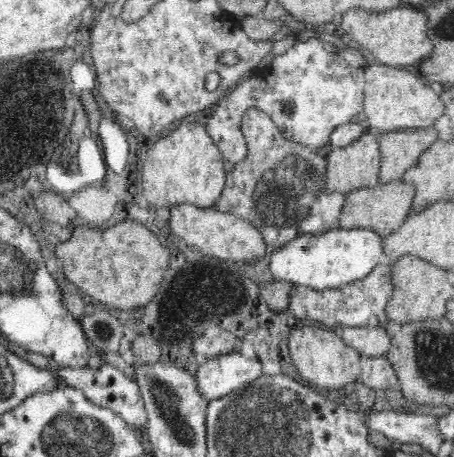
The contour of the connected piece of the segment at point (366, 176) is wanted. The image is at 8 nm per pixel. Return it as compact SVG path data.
M365 127L360 138L343 147L329 146L326 185L331 191L349 193L360 187L370 186L378 182L382 166L382 145L380 145L380 131Z

